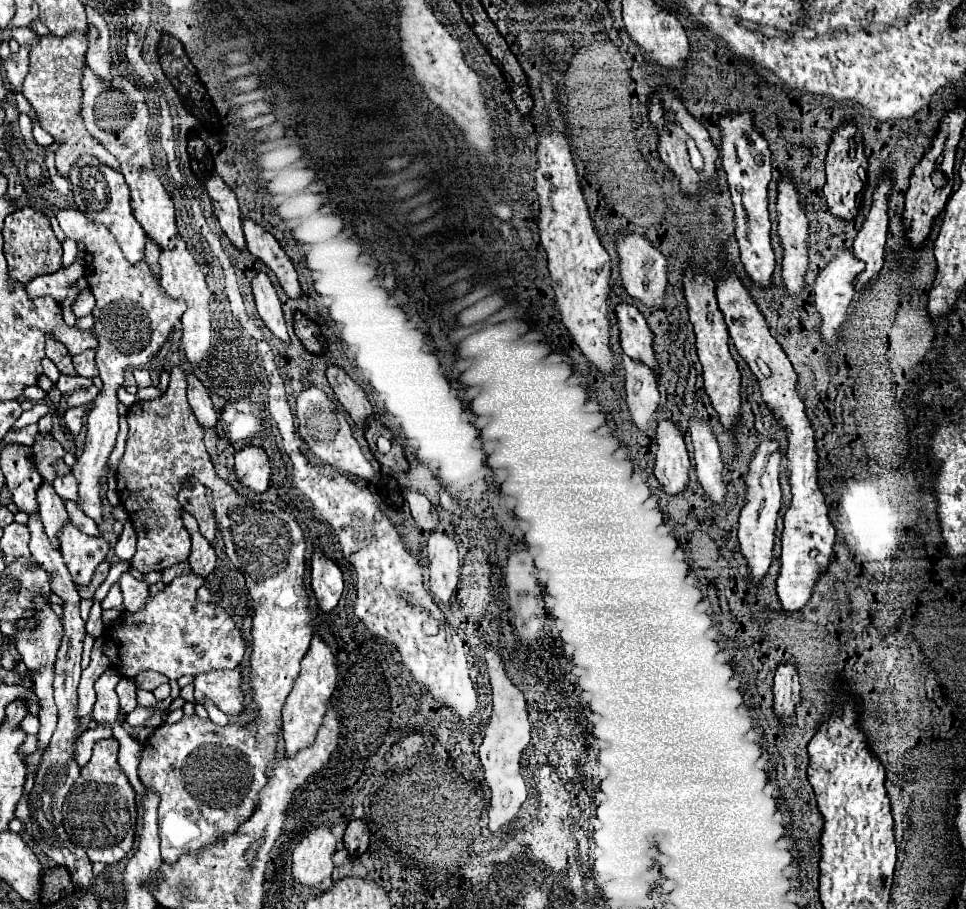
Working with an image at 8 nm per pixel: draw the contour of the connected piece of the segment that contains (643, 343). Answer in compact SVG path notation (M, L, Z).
M618 304L614 308L614 314L618 320L620 344L624 354L628 354L630 358L642 358L642 362L646 362L654 372L658 372L658 364L652 352L654 334L650 332L638 308L634 304Z

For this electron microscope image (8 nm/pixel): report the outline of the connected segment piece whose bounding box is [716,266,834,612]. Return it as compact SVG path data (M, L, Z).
M726 266L720 274L716 274L716 298L720 312L724 314L728 334L736 344L738 354L748 362L750 370L760 382L762 398L776 414L778 422L788 430L788 470L790 470L790 486L792 486L792 504L784 516L784 532L782 532L782 568L776 580L778 598L788 612L800 610L808 598L812 596L812 588L820 578L820 572L828 566L832 546L834 546L834 526L828 518L828 508L824 504L824 496L818 488L816 476L816 448L814 448L814 432L806 418L802 400L796 394L796 374L786 358L780 344L768 330L768 324L758 310L756 302L748 294L746 286L740 282L738 274Z

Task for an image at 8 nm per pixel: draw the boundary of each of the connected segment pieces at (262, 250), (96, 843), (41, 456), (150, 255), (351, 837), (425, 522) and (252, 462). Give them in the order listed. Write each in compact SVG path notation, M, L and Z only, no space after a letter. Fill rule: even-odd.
M246 218L242 220L242 230L244 230L248 252L252 256L260 258L268 268L272 268L272 272L278 276L284 292L288 294L288 298L296 300L302 294L298 278L296 278L296 270L294 270L290 258L284 254L284 250L276 242L276 238L270 232L266 232L262 226L258 226L256 222L246 220Z
M114 738L94 744L94 754L80 770L80 778L64 802L64 830L76 846L82 846L90 862L120 862L134 844L136 834L136 792L118 764L118 742Z
M38 434L32 448L34 448L34 458L38 462L36 466L42 474L42 478L52 482L56 478L54 464L56 464L56 460L64 458L64 448L60 446L60 442L56 442L52 438L52 434Z
M146 236L146 250L144 250L144 256L146 256L146 262L150 262L150 268L160 276L160 266L158 266L158 256L160 256L160 248L158 244Z
M364 818L352 820L344 832L344 844L350 852L350 856L360 856L368 850L370 844L370 828Z
M406 492L406 500L410 504L410 512L412 512L412 518L416 520L416 524L422 528L422 530L436 530L438 526L438 514L434 510L434 506L430 504L430 500L420 494L420 492Z
M244 446L236 452L236 476L238 480L254 492L264 492L270 484L272 468L264 448Z

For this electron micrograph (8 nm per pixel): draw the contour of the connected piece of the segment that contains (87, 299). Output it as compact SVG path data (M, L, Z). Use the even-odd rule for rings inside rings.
M86 288L84 292L80 292L80 296L76 298L76 302L74 302L74 314L78 316L78 318L82 318L82 316L86 316L86 314L90 314L92 310L94 310L94 294L92 294L92 290L90 288Z

